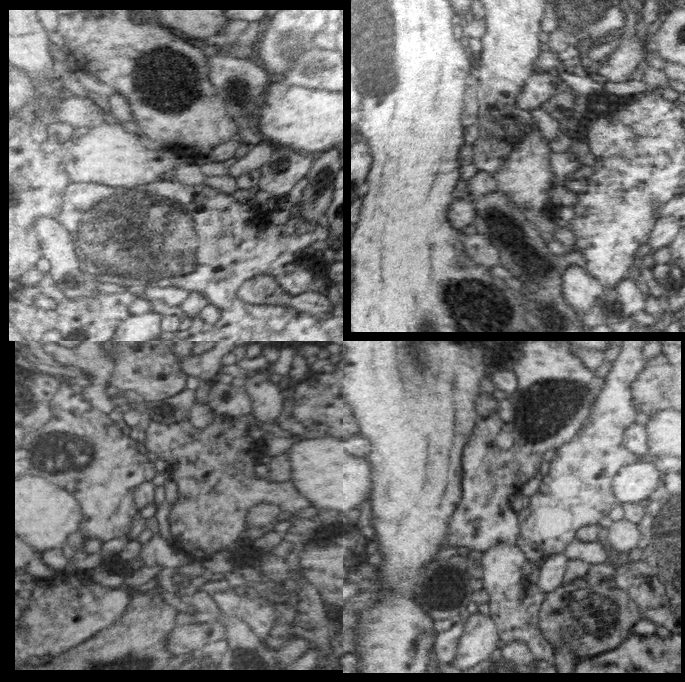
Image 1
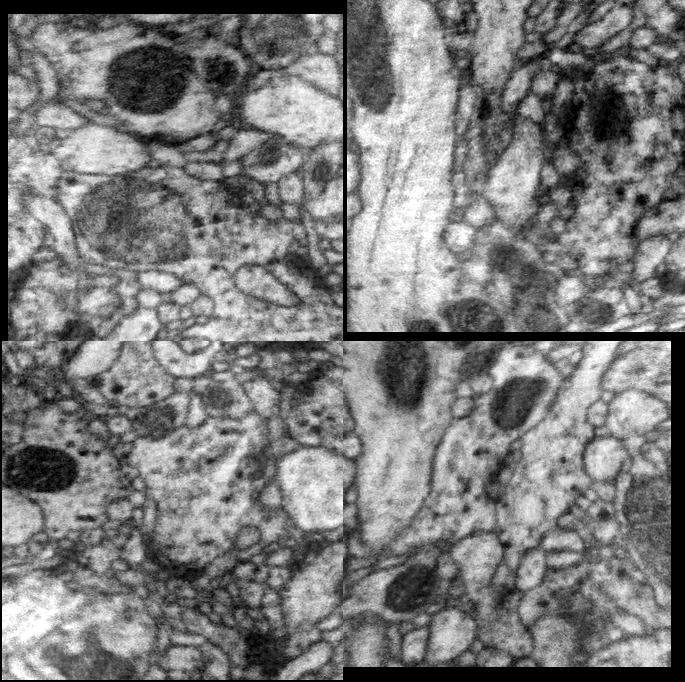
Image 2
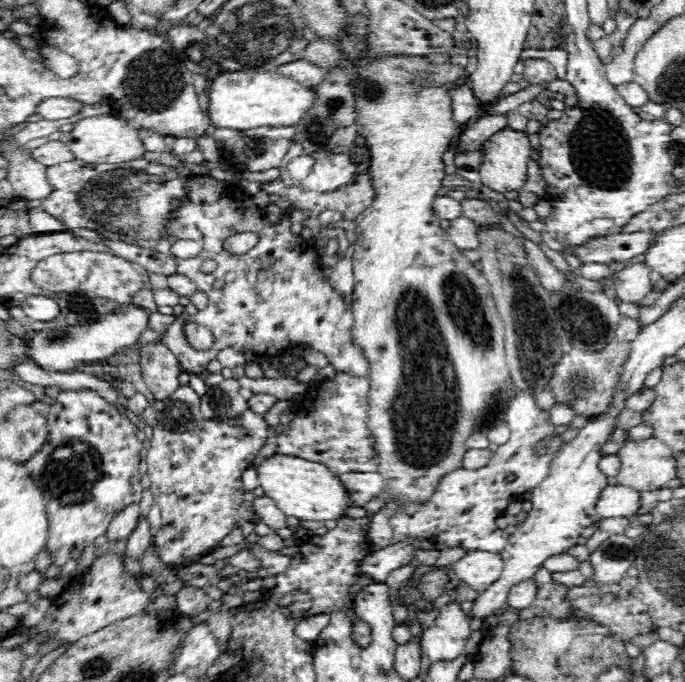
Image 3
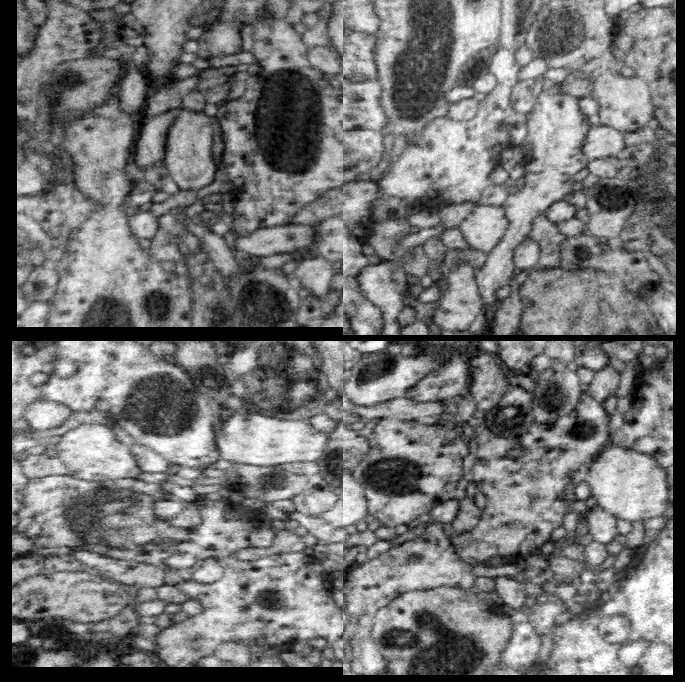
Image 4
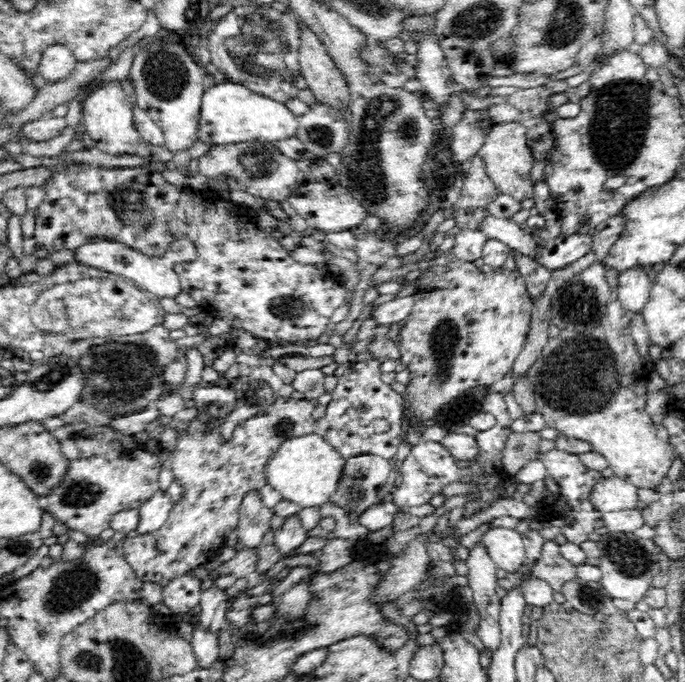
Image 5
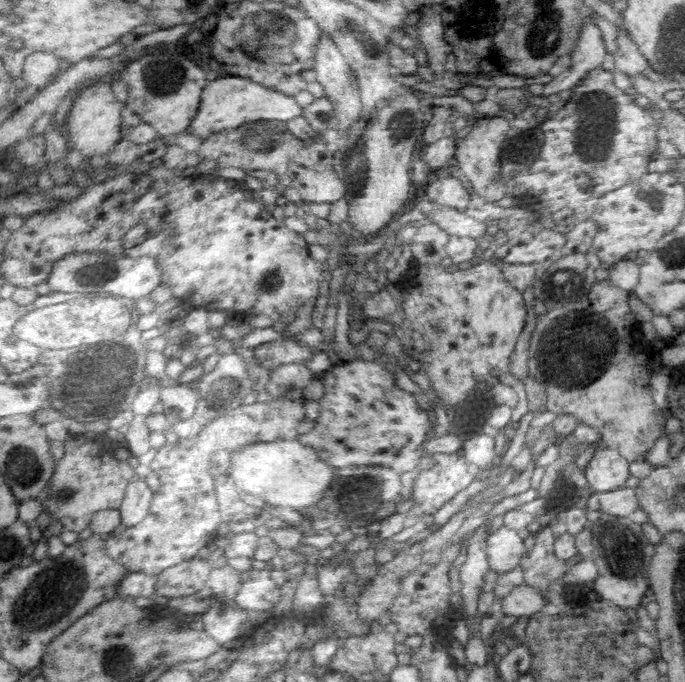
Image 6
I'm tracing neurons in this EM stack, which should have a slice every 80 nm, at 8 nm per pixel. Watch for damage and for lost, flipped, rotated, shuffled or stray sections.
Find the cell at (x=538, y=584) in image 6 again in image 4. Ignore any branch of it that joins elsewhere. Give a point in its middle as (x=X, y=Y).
(x=546, y=234)

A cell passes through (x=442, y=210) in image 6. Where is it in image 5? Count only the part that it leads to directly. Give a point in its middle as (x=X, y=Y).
(x=507, y=232)

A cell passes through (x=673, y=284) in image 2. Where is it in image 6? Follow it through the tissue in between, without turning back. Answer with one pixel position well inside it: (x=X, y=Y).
(x=635, y=214)

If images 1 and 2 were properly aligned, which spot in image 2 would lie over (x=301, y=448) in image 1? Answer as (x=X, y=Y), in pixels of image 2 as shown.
(x=297, y=459)

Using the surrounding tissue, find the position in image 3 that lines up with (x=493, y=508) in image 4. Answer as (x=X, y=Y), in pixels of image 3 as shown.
(x=167, y=511)

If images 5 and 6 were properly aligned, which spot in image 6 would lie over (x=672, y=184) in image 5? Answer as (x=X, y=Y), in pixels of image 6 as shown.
(x=651, y=182)

